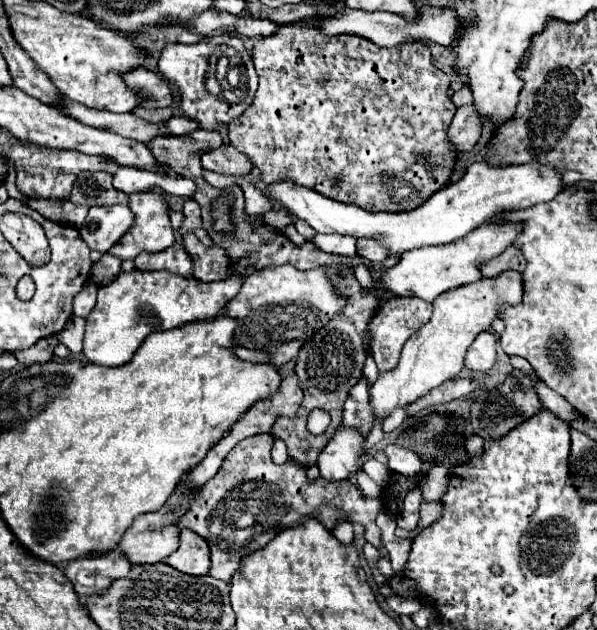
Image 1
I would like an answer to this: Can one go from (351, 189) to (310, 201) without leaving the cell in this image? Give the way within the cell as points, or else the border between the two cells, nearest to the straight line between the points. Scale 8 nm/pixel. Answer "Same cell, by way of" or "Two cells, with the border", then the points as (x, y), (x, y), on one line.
Two cells, with the border (300, 185), (319, 192), (328, 198), (332, 198), (332, 200), (345, 202), (346, 204), (355, 204), (357, 207), (360, 207)

